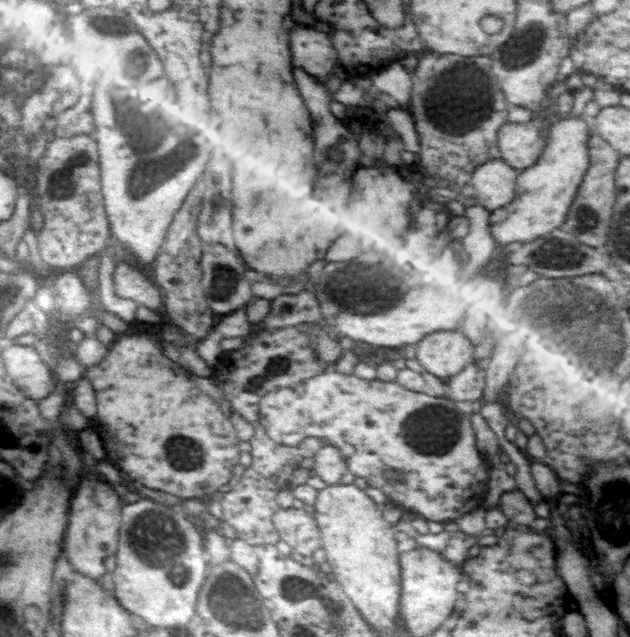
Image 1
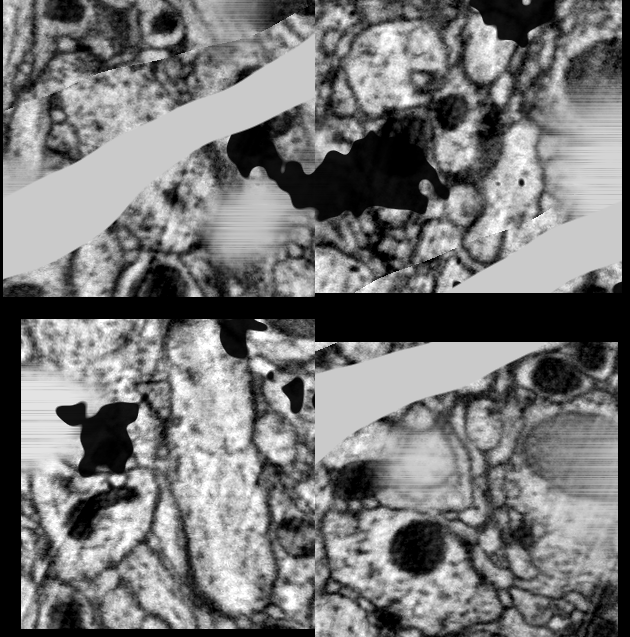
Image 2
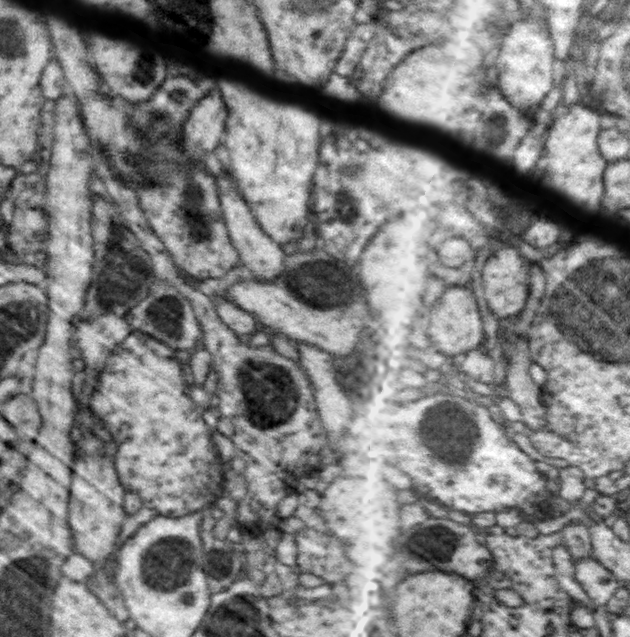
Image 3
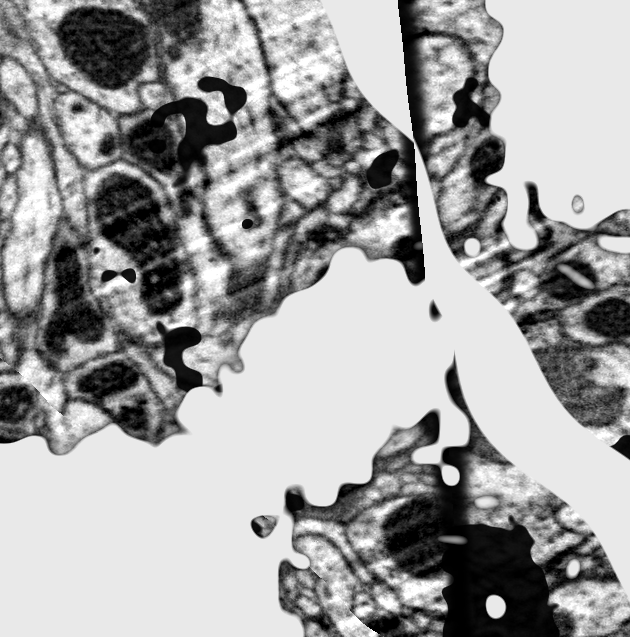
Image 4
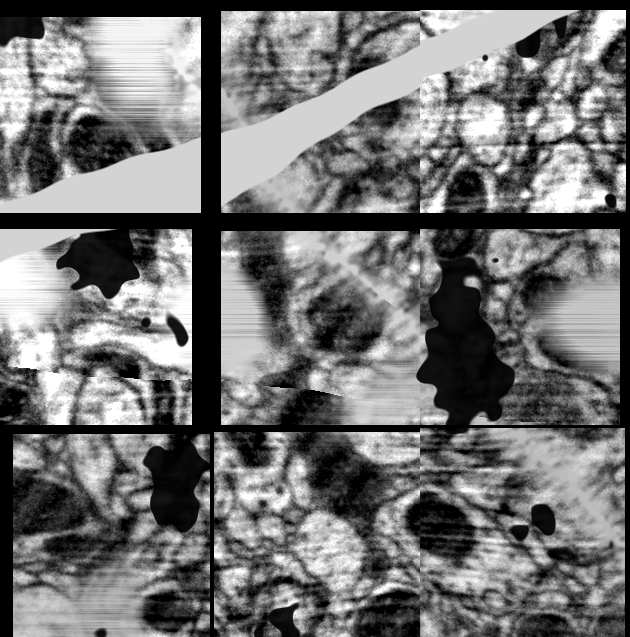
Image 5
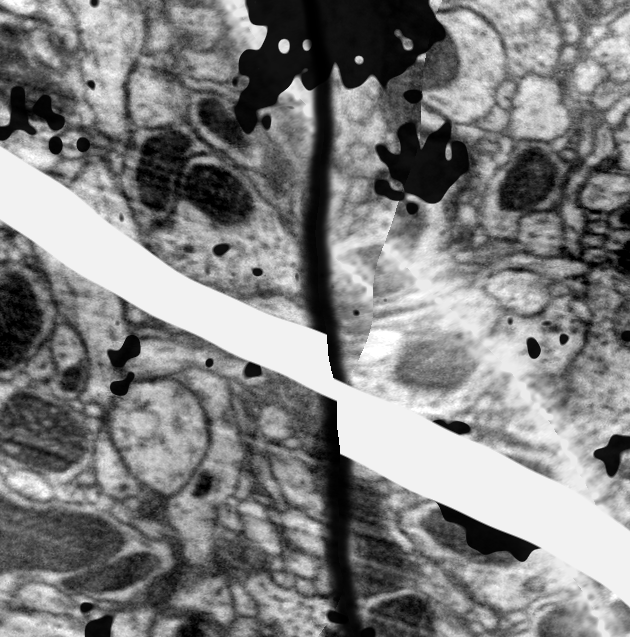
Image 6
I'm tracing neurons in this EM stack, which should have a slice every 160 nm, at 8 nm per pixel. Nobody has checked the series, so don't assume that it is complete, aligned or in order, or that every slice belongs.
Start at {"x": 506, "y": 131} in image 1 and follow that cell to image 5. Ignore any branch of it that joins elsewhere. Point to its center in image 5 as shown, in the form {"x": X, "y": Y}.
{"x": 507, "y": 251}

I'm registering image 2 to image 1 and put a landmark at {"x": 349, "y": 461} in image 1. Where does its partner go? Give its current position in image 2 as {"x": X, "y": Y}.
{"x": 336, "y": 578}

